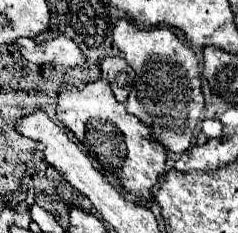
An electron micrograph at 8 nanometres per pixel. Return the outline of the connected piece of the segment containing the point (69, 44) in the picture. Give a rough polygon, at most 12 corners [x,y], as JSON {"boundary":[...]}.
{"boundary":[[59,36],[37,50],[19,48],[35,64],[85,66],[75,40]]}

